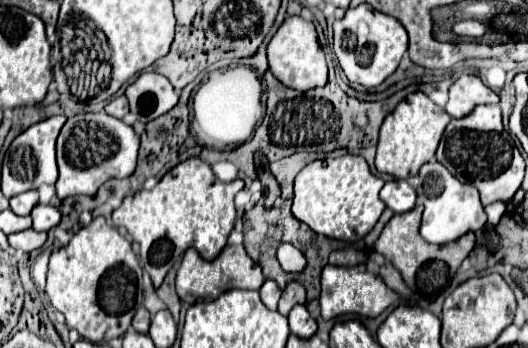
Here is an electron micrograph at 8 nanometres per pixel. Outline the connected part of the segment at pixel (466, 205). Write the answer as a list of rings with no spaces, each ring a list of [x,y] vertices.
[[[436,159],[426,163],[418,175],[420,175],[420,185],[416,187],[416,193],[418,193],[418,199],[424,203],[420,233],[428,243],[444,245],[454,239],[460,239],[468,231],[478,231],[486,225],[486,213],[480,203],[480,195],[476,187],[468,183],[460,183]]]

